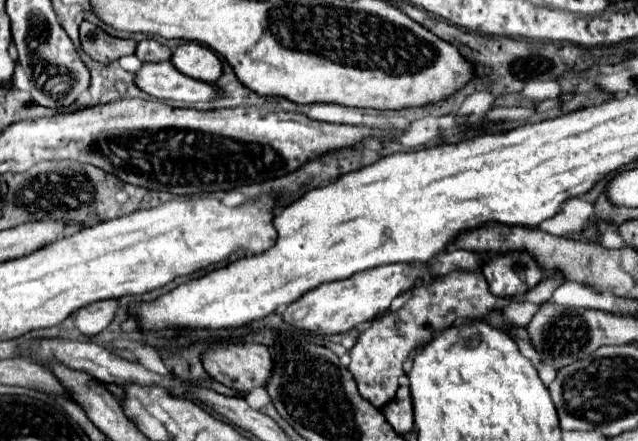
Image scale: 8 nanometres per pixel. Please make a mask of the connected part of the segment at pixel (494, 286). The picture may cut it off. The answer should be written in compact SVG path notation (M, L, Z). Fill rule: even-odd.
M527 253L489 255L483 265L483 275L491 293L505 299L527 293L543 279L541 269L537 269L537 263Z

